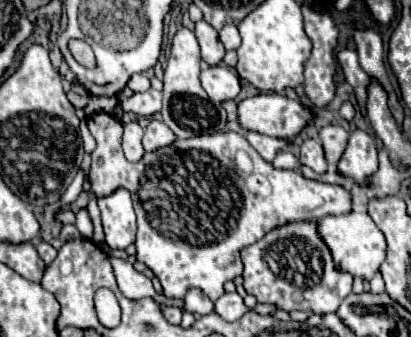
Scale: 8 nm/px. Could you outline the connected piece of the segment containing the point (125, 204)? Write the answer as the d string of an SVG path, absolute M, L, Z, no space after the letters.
M117 188L109 196L97 198L103 230L105 230L105 242L109 248L127 248L135 242L135 212L131 194L125 188Z

